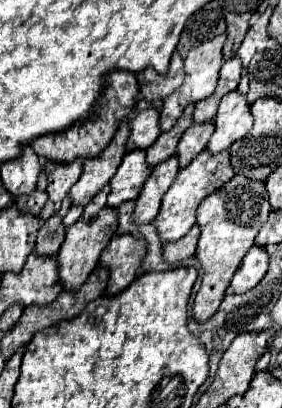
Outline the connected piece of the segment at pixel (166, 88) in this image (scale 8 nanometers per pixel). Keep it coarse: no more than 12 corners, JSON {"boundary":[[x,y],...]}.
{"boundary":[[171,58],[167,74],[153,68],[137,72],[147,102],[167,98],[183,84],[183,60]]}

